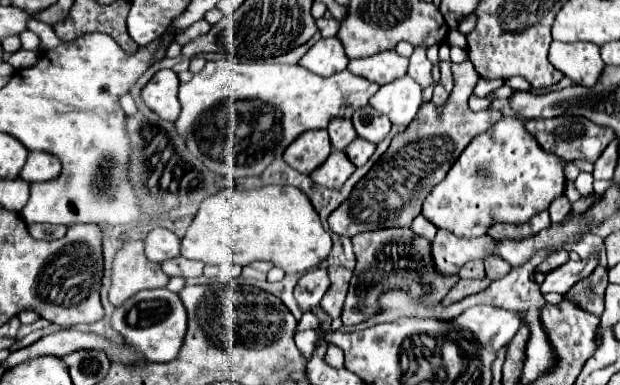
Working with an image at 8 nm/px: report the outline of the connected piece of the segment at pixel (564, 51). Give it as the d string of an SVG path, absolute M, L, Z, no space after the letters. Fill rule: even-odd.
M552 41L548 61L566 77L570 77L576 85L584 85L584 87L596 85L604 69L600 47L594 43Z

